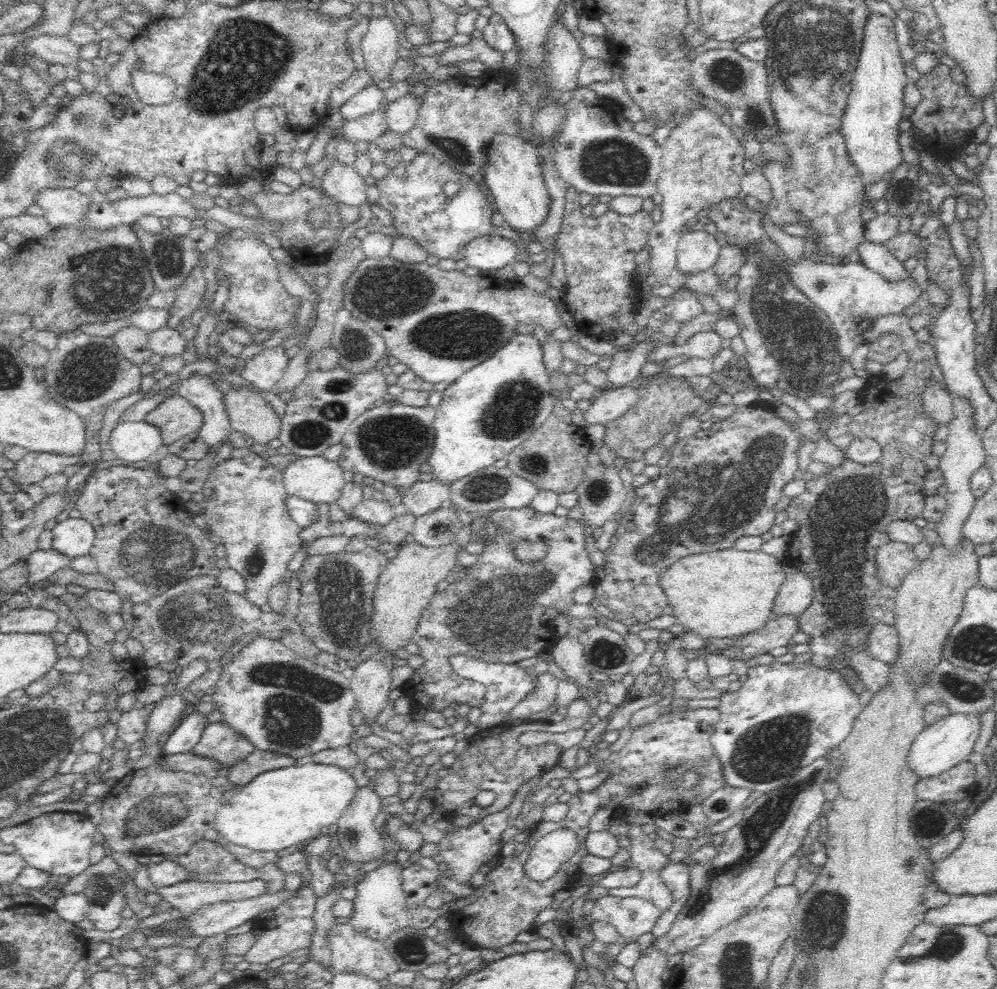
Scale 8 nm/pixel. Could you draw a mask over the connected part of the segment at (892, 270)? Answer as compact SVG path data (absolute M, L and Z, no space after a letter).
M866 240L864 244L860 244L855 256L861 258L860 262L866 268L882 275L886 282L894 284L912 279L904 265L894 255L890 255L882 245L872 244Z

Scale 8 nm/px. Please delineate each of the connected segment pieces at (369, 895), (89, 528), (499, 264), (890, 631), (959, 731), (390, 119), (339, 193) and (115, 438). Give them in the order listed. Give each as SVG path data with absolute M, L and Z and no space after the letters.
M389 857L380 862L374 870L367 873L363 881L354 887L357 890L353 900L354 912L349 918L349 923L369 938L376 941L384 941L394 930L412 926L422 929L430 928L439 918L438 909L418 908L416 912L408 912L404 909L404 893L402 892L401 880L404 867L396 858Z
M66 515L53 528L53 533L52 548L74 559L88 555L96 538L94 527L87 520Z
M500 236L476 238L465 248L464 259L470 268L480 272L500 270L519 258L516 246Z
M876 625L870 632L867 654L891 667L900 660L900 635L895 626Z
M960 714L948 715L938 720L933 726L925 727L912 743L907 756L910 771L915 774L919 782L922 782L922 780L936 778L957 764L968 761L974 744L978 740L980 729L981 724L977 716L961 716Z
M410 93L391 101L385 110L386 127L406 134L416 124L422 103L422 98Z
M351 163L338 164L326 172L322 180L322 192L334 201L354 209L361 209L369 203L365 184L355 171Z
M145 420L119 422L109 438L116 463L123 465L148 462L148 458L160 448L162 442L159 429Z

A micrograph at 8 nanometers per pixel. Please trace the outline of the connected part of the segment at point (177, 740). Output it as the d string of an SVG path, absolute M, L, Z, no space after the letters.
M194 712L187 715L182 722L176 725L174 734L170 735L163 747L164 756L192 753L194 747L200 742L204 730L212 724L208 715Z

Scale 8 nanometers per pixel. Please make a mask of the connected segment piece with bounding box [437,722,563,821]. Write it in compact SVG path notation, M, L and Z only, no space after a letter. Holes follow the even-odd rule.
M502 723L493 729L484 729L474 736L466 738L469 748L459 758L456 758L453 765L449 767L449 774L437 781L438 788L444 793L444 808L449 817L455 815L471 816L474 821L481 821L493 812L508 808L517 793L534 776L540 776L552 770L561 761L562 748L544 744L532 744L524 746L518 742L518 737L524 732L540 730L552 730L550 724L524 724ZM481 790L489 790L496 794L496 801L490 808L482 809L474 799Z

